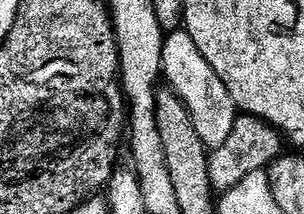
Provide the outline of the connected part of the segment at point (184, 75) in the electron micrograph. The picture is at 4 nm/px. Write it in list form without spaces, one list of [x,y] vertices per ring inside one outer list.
[[[183,30],[169,31],[164,41],[164,49],[160,52],[160,67],[163,79],[168,79],[167,87],[173,96],[180,101],[192,124],[196,139],[205,149],[211,150],[226,141],[233,124],[233,117],[228,117],[226,109],[220,105],[216,92],[212,89],[214,77],[208,71],[208,64],[198,54],[194,42]]]

